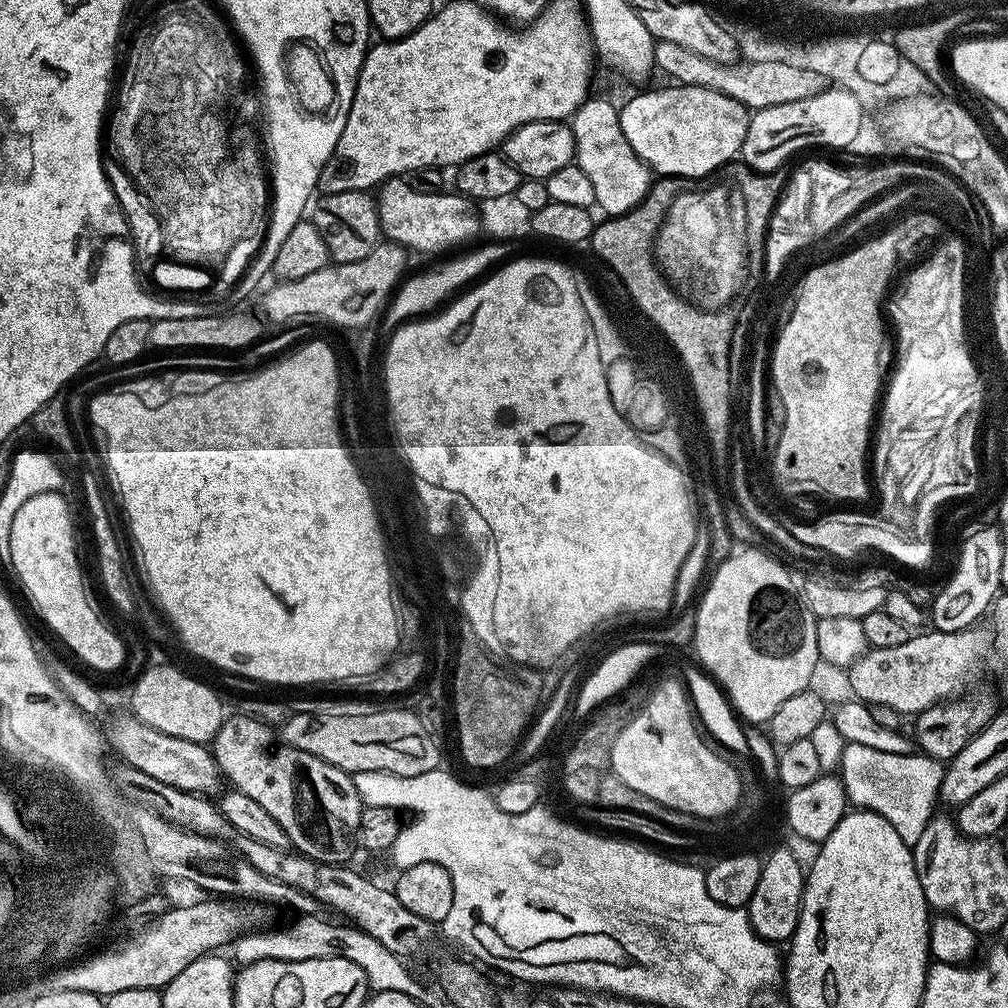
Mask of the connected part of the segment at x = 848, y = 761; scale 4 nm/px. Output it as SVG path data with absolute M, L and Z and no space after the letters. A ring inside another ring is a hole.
M845 743L839 771L847 789L847 803L860 810L876 812L909 846L918 842L924 825L934 815L945 765L923 754L890 754L868 746Z

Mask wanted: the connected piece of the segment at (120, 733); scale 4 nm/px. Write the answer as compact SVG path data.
M131 714L120 716L112 724L108 736L112 744L130 768L142 770L142 774L150 774L150 778L158 778L158 782L166 782L169 790L177 788L186 794L219 793L222 773L218 762L211 751L198 742L190 742L186 738L174 738L170 734L162 734L162 730L154 730L146 726L140 719Z

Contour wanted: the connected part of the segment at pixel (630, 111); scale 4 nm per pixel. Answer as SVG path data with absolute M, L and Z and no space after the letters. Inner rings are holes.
M700 85L672 86L674 88L660 88L657 92L640 92L637 96L632 96L623 105L619 105L620 125L622 126L622 134L626 134L626 142L630 142L630 146L634 150L634 154L638 154L638 158L648 165L653 173L660 176L678 176L681 178L689 178L688 176L708 176L715 168L723 166L727 160L737 159L742 142L746 138L746 130L750 119L749 109L735 101L734 98L728 97L724 93L719 93L718 90L703 88Z

